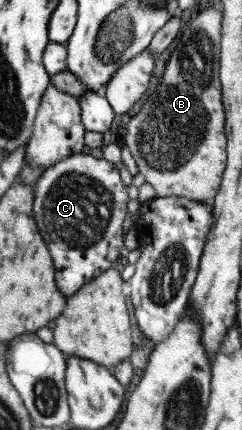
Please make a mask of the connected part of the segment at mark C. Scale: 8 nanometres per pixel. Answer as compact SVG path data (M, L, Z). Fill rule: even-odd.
M83 152L54 163L35 181L32 210L39 233L53 255L53 263L57 269L55 281L64 298L75 295L81 287L118 265L121 249L125 245L122 225L128 214L128 200L127 186L121 180L119 166L105 158L97 158L92 154L85 155Z

